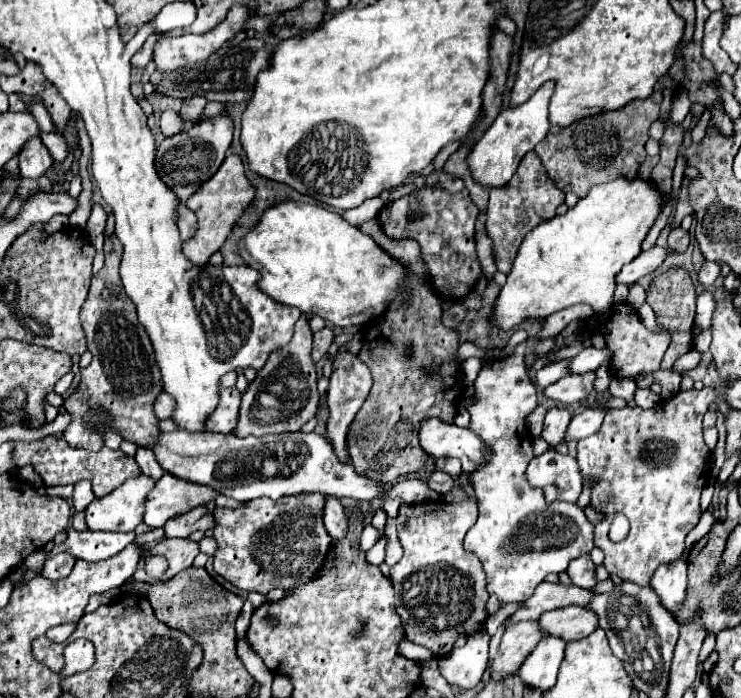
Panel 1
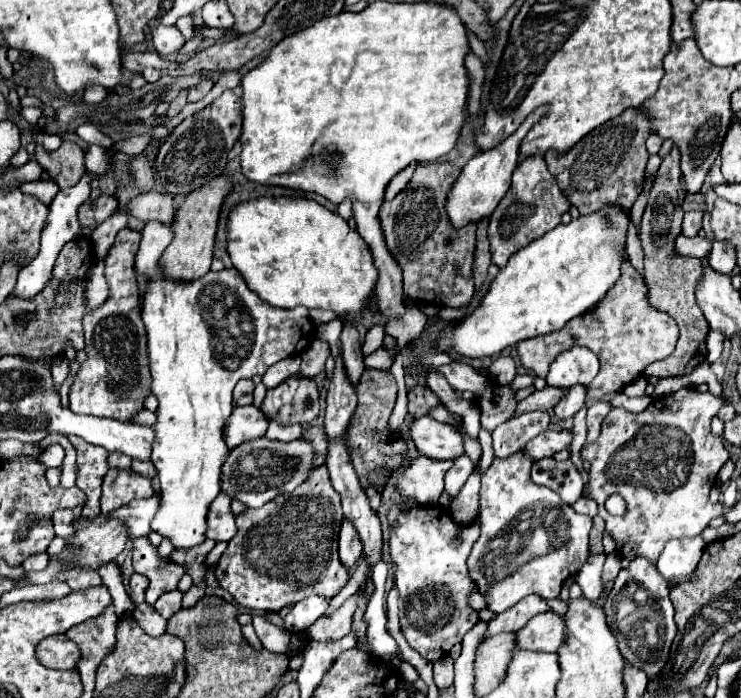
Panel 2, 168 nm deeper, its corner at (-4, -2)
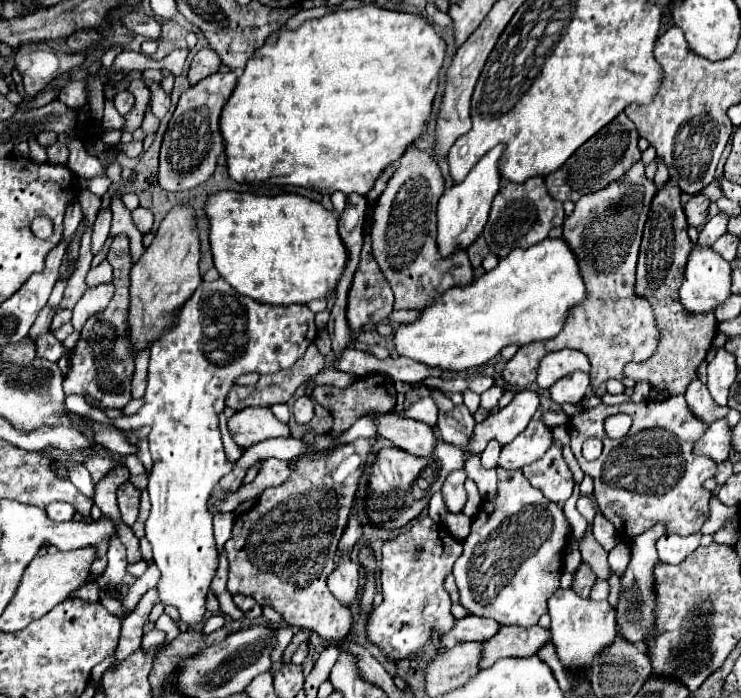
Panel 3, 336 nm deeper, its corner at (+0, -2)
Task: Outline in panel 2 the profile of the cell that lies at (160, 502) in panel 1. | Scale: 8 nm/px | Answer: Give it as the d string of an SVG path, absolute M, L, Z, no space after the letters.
M154 494L152 498L144 498L144 500L134 500L114 512L110 512L108 516L100 514L98 518L94 518L94 522L102 522L106 518L120 518L128 524L128 534L130 538L140 538L140 536L150 536L150 518L154 518L154 514L158 512L158 494Z

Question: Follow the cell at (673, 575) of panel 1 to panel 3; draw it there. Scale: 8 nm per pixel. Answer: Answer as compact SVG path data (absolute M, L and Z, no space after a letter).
M664 534L656 542L658 558L666 564L680 564L694 548L700 546L702 534L690 534L690 536L678 536L678 534Z

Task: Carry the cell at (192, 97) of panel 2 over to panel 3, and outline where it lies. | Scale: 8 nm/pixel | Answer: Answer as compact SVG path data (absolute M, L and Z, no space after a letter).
M210 46L202 48L202 50L194 56L194 60L192 60L192 64L190 64L190 70L188 70L188 80L190 80L190 84L192 84L192 86L198 84L202 78L218 72L220 66L222 66L222 60L218 58L218 52L212 50Z

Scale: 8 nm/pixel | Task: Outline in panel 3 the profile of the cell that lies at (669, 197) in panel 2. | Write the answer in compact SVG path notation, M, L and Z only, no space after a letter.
M672 182L658 190L648 222L644 226L644 238L638 256L638 272L636 272L636 294L646 298L654 310L658 330L660 330L660 344L652 358L638 364L626 364L624 376L630 380L648 380L656 390L668 390L674 394L684 394L686 386L698 376L696 370L700 362L706 358L708 348L712 346L718 326L714 313L696 313L696 316L686 314L680 304L678 288L684 278L684 268L688 254L692 250L690 238L686 234L688 222L684 216L684 208L680 202L680 190Z

